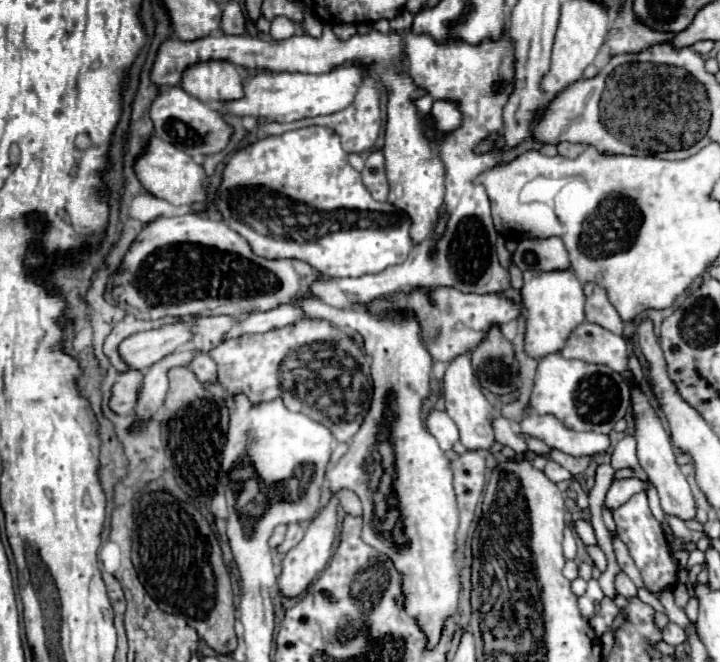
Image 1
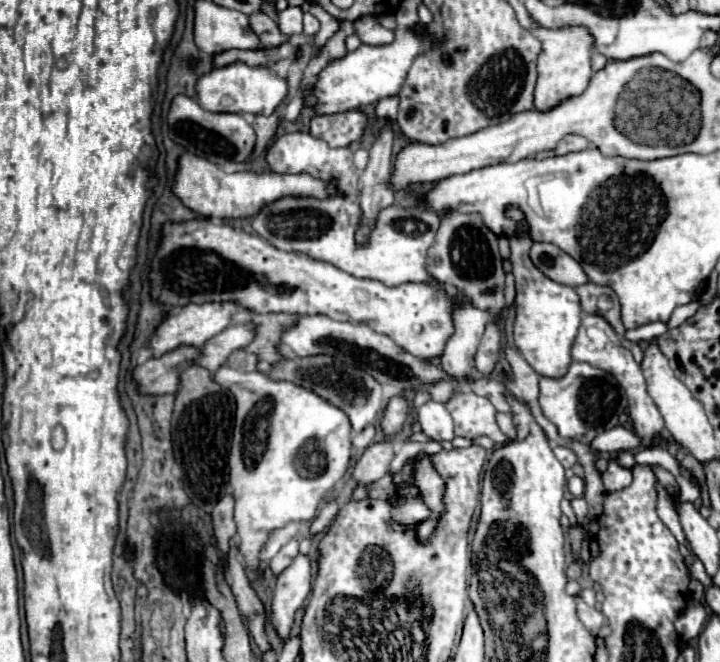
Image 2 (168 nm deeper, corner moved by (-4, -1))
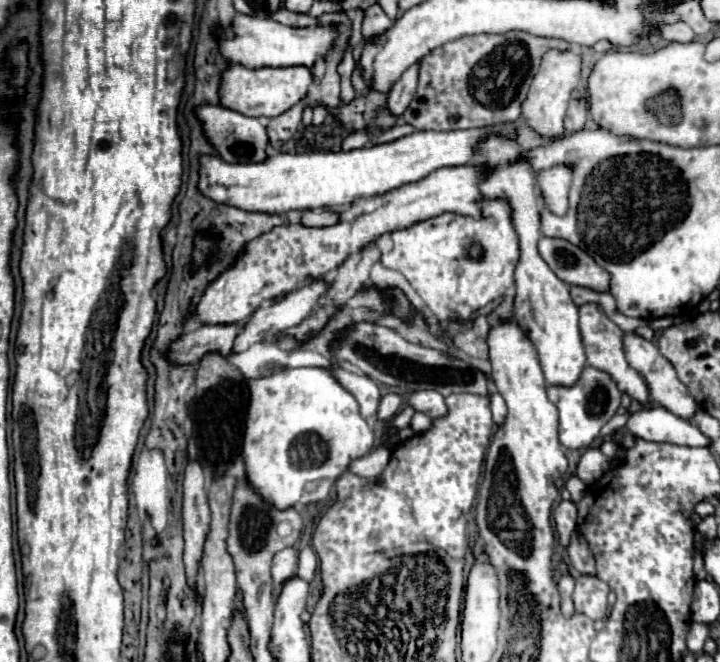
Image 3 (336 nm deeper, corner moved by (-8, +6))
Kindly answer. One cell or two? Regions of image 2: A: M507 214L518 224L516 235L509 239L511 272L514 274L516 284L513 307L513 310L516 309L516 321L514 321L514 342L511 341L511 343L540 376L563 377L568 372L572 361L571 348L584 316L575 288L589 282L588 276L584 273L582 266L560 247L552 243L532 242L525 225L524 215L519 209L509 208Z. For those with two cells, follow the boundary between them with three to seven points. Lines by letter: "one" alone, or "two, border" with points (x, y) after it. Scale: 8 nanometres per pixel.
A: two, border (532, 242), (528, 251), (531, 262), (553, 280), (575, 287)

